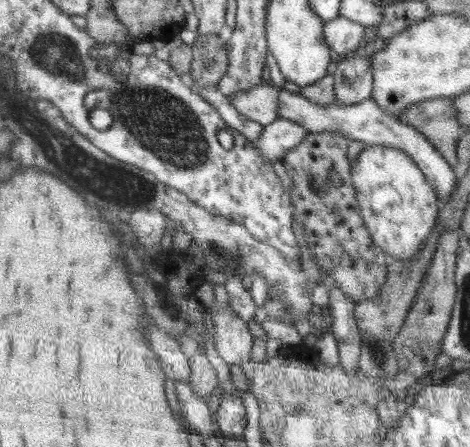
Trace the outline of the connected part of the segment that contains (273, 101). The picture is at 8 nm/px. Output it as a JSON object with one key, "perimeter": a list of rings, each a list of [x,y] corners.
{"perimeter":[[[258,84],[258,87],[230,94],[227,98],[230,105],[252,121],[257,121],[262,126],[270,125],[279,113],[281,101],[280,89],[269,84]]]}

